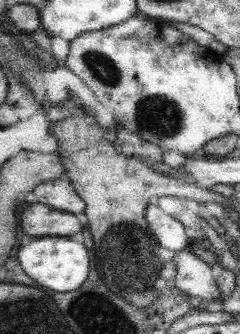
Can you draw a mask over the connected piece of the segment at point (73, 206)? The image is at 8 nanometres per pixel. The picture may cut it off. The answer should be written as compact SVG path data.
M62 178L51 180L51 183L37 184L30 199L72 214L85 212L83 198L75 193L71 183L65 183L65 179Z

